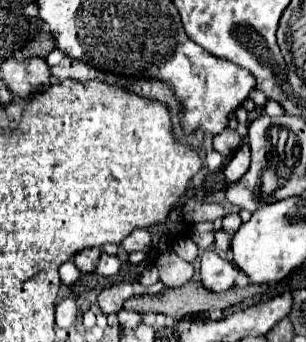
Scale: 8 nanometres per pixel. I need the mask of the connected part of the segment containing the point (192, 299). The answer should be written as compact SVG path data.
M190 281L190 283L182 285L180 289L164 289L158 295L152 295L152 297L146 295L146 297L128 299L124 303L124 309L126 311L136 311L140 315L144 315L144 313L162 313L162 315L168 315L168 317L174 317L174 319L182 319L182 317L212 311L212 309L226 309L230 305L240 303L246 297L252 297L252 295L258 295L258 293L264 293L264 291L266 291L266 285L248 285L244 289L234 287L234 289L228 289L228 291L222 291L222 293L214 293L214 291L208 291L200 281Z

